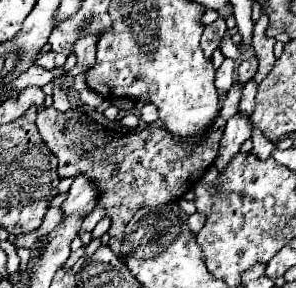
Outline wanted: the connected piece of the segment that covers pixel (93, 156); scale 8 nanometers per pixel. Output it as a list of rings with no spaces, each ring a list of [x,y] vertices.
[[[233,85],[223,101],[221,113],[213,119],[209,133],[205,133],[205,141],[195,145],[187,145],[185,141],[177,141],[165,127],[145,125],[131,131],[111,131],[101,123],[87,117],[81,111],[57,111],[55,107],[45,107],[37,115],[37,127],[41,139],[47,143],[51,153],[59,159],[59,177],[77,177],[85,175],[99,189],[97,207],[105,209],[105,215],[111,219],[109,227],[109,247],[113,253],[125,263],[125,257],[119,253],[121,243],[125,239],[125,227],[141,207],[156,207],[177,201],[183,193],[191,191],[195,181],[203,177],[205,169],[209,169],[219,151],[219,139],[223,135],[227,119],[231,119],[239,109],[241,85]]]

